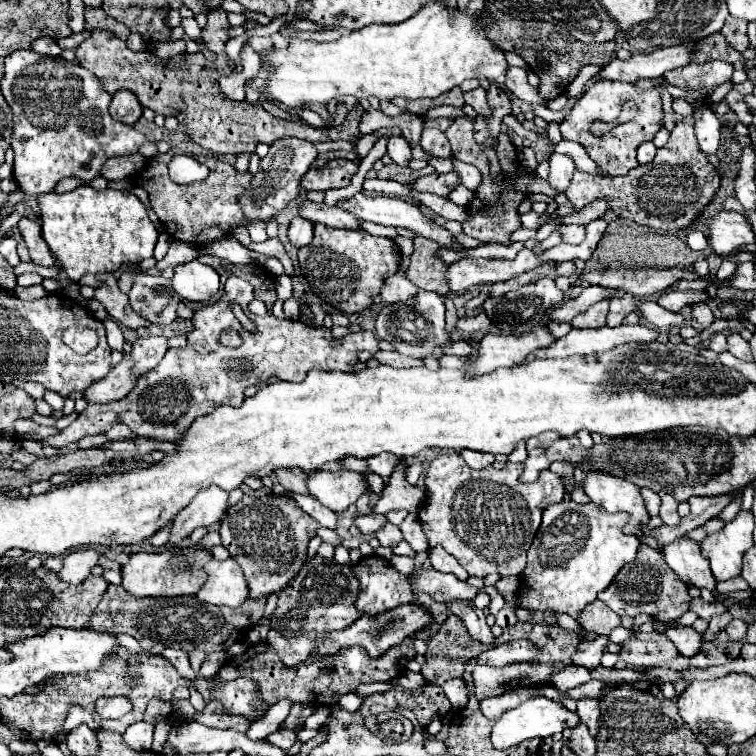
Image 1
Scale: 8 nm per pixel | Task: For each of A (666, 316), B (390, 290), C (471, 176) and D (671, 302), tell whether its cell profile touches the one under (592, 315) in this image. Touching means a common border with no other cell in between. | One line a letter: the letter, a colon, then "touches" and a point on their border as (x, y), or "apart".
A: apart
B: apart
C: apart
D: apart

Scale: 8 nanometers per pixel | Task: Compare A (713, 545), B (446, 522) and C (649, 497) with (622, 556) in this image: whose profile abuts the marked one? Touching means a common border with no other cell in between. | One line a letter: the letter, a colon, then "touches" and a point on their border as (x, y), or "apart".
A: apart
B: touches (536, 534)
C: apart

